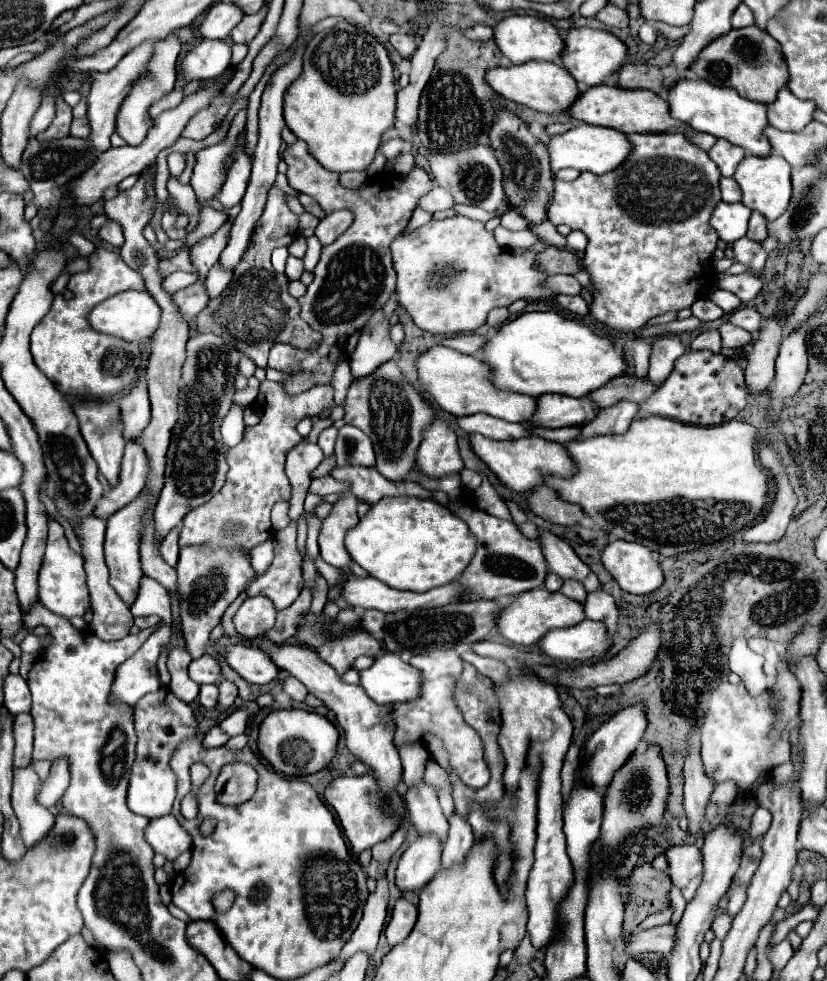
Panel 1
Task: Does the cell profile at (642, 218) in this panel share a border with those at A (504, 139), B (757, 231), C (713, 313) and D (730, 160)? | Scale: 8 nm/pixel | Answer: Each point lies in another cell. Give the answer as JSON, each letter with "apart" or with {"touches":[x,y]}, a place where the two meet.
{"A":{"touches":[551,197]},"B":"apart","C":{"touches":[697,299]},"D":{"touches":[714,163]}}

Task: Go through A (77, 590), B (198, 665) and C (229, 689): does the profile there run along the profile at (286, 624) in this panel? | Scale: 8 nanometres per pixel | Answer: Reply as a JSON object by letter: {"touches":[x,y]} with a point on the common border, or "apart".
{"A":"apart","B":"apart","C":"apart"}

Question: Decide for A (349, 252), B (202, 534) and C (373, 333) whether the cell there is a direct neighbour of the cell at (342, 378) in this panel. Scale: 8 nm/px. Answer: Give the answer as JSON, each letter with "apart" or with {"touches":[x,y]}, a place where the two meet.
{"A":{"touches":[336,368]},"B":{"touches":[333,393]},"C":{"touches":[349,368]}}

